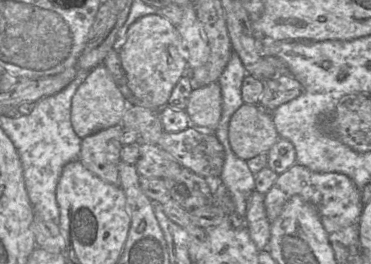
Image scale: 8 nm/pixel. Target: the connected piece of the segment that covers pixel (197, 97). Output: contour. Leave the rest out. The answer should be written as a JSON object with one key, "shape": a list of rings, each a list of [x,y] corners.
{"shape":[[[213,82],[198,89],[193,89],[184,111],[188,114],[190,126],[201,131],[214,132],[222,112],[222,96],[219,84]]]}

